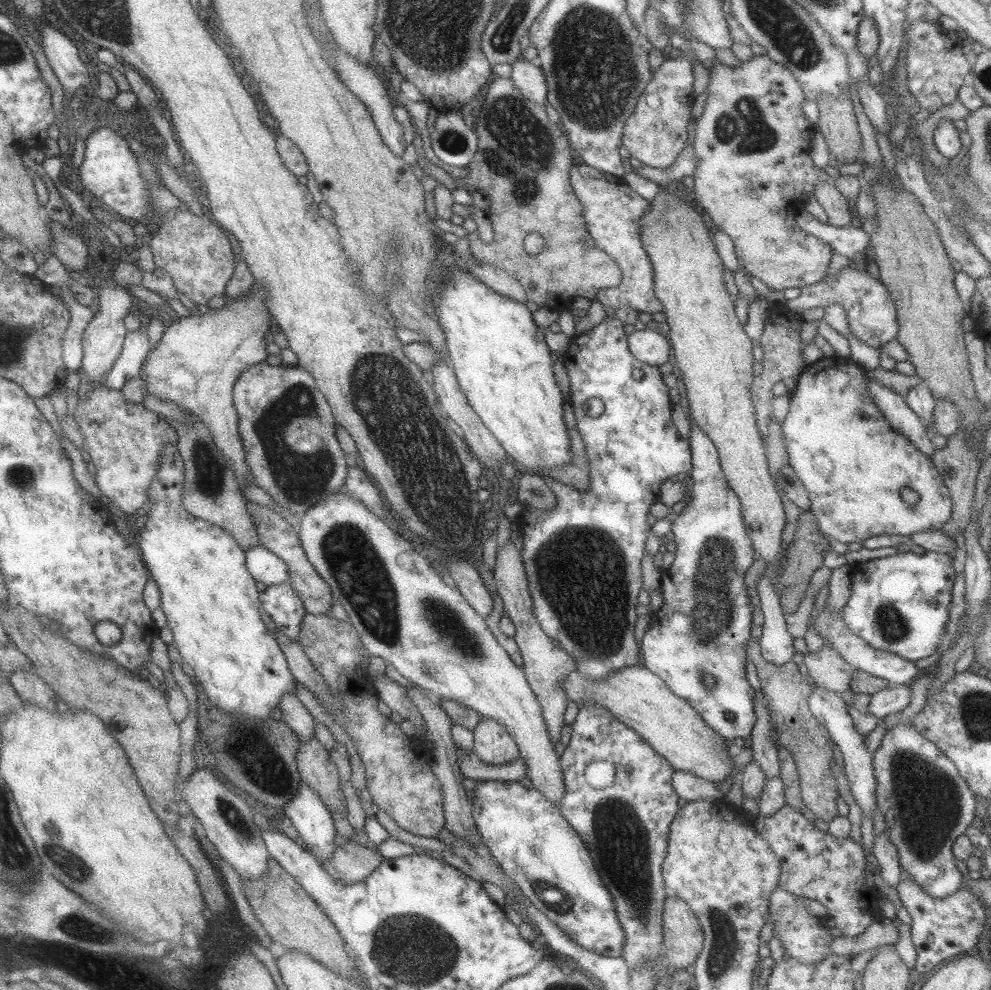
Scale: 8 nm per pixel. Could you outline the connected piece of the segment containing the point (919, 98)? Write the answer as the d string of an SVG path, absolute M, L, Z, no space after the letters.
M915 20L905 28L905 41L905 85L915 97L919 110L928 110L930 114L956 100L959 87L969 81L972 72L972 64L967 62L961 52L962 40L957 36L957 32L946 30L939 23Z

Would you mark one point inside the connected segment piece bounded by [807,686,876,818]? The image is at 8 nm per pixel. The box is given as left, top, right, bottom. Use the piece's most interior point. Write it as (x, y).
(829, 708)

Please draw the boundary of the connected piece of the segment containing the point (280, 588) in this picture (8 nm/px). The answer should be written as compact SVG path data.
M271 584L259 594L259 612L271 617L287 638L297 642L299 622L306 610L303 608L299 595L289 584Z

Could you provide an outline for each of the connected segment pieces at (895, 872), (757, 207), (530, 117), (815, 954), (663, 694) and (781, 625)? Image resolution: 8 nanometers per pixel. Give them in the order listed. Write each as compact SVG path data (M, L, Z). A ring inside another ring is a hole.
M885 831L874 835L871 848L872 854L877 861L881 880L887 884L887 886L897 888L897 884L901 881L902 870L899 866L897 849L895 849L895 845L887 839L887 833L885 833Z
M753 54L753 58L739 62L736 67L728 67L714 58L709 69L708 84L704 90L707 97L695 123L694 184L690 189L692 201L707 213L717 231L722 231L731 239L737 267L743 267L748 276L780 291L817 284L825 275L833 248L803 233L794 220L795 214L803 206L803 194L813 193L817 182L833 184L844 199L854 204L860 189L857 177L838 175L837 178L828 178L823 169L813 165L809 157L809 142L815 127L801 110L801 101L805 96L788 68L773 62L766 54Z
M492 77L476 106L472 128L478 140L477 150L465 166L467 174L461 179L467 188L472 186L489 201L485 213L494 233L488 245L473 239L469 245L472 256L479 263L497 267L511 275L523 288L526 298L538 307L567 306L573 296L591 301L599 289L617 286L622 278L621 270L603 250L596 248L588 235L582 216L583 206L569 184L569 169L575 164L569 153L569 140L561 126L549 120L543 105L523 98L510 78ZM529 233L537 233L543 239L539 254L529 255L523 249L523 239Z
M779 886L775 887L771 896L767 898L767 920L772 921L775 925L773 933L780 940L785 953L789 954L789 960L813 965L813 963L817 963L831 954L829 943L831 943L833 935L830 934L829 928L819 923L821 919L819 920L815 914L811 914L803 906L801 897L789 894L787 890L781 890Z
M638 664L625 667L599 681L587 681L576 670L566 676L560 685L566 700L580 708L584 702L593 702L619 723L627 726L656 753L665 759L674 770L691 772L709 782L723 782L731 772L731 757L734 750L728 741L718 736L699 717L689 702L678 698L663 683L661 678Z
M765 574L758 578L755 590L763 616L762 633L758 640L761 656L775 666L788 667L795 651L793 638L785 629L785 614L778 594Z

